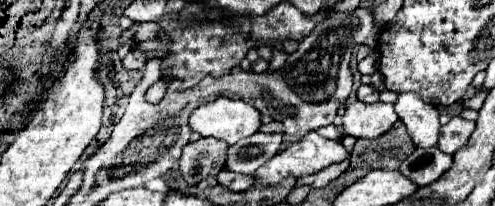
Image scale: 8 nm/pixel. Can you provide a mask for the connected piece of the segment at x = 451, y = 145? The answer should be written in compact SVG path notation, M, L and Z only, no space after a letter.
M453 116L449 124L441 126L437 148L443 150L445 154L455 154L459 148L463 148L463 144L467 144L473 128L475 128L475 122L463 120L461 116Z

